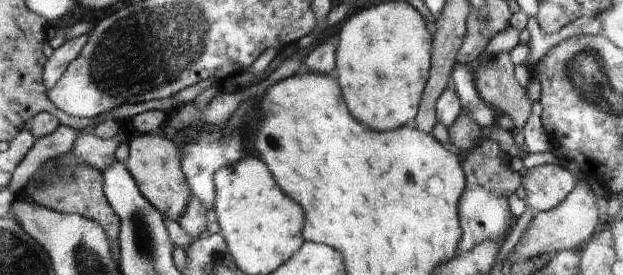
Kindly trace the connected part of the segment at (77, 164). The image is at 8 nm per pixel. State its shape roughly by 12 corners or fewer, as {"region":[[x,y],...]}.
{"region":[[69,153],[47,160],[25,197],[96,221],[119,259],[120,219],[102,171]]}

